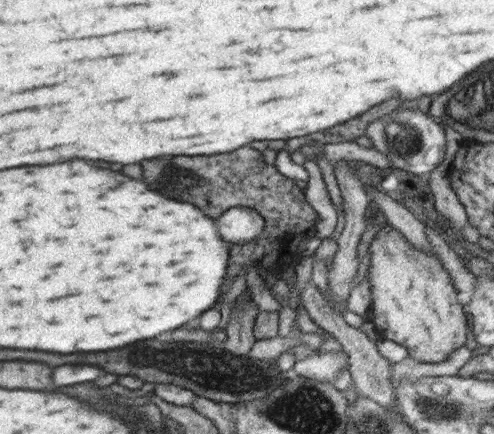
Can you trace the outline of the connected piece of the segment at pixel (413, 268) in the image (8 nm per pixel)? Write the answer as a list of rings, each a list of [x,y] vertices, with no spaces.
[[[385,224],[376,233],[369,247],[369,279],[372,312],[369,320],[378,332],[394,342],[407,344],[410,356],[418,363],[438,364],[448,359],[449,355],[465,345],[468,340],[468,326],[463,306],[458,304],[454,282],[448,271],[442,266],[438,256],[428,256],[426,252],[414,248],[396,228]]]

